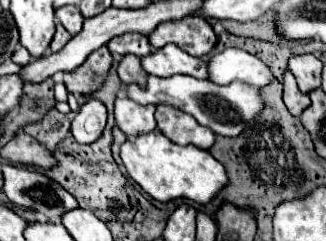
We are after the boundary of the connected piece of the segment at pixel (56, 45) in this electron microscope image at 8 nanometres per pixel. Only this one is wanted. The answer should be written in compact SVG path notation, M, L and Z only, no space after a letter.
M58 23L56 25L56 35L54 35L54 39L52 39L52 43L50 43L50 49L56 53L56 51L60 51L68 41L72 39L72 35Z

